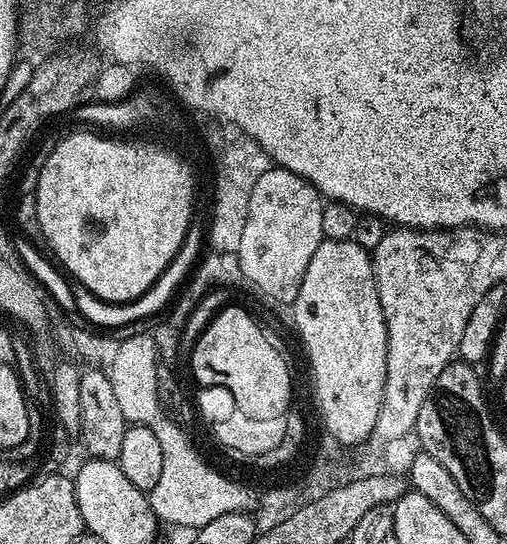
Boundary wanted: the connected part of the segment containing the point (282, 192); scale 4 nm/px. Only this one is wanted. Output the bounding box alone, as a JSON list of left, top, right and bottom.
[236,168,324,304]

